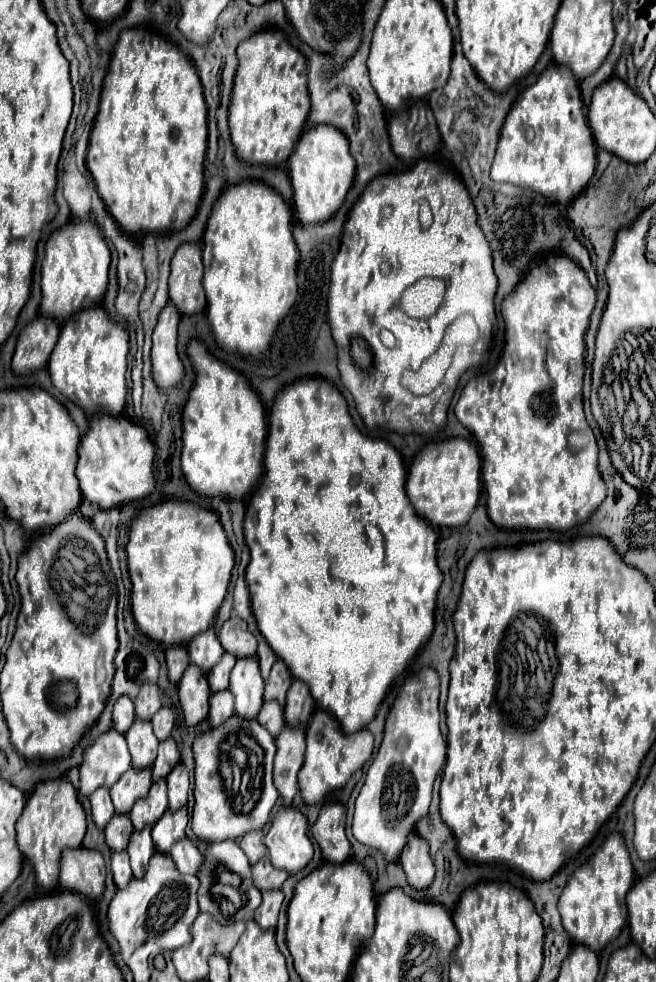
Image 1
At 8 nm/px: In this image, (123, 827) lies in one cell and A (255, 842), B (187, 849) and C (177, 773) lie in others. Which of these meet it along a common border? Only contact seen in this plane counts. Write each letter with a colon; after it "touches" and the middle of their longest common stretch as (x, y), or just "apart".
A: apart
B: apart
C: apart

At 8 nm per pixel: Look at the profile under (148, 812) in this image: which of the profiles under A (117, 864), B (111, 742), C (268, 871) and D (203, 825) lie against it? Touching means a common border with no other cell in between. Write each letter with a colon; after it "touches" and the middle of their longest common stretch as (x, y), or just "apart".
A: apart
B: apart
C: apart
D: apart

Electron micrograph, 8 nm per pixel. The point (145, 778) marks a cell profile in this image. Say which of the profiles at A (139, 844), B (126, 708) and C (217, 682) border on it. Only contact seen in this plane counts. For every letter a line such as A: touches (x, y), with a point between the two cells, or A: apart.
A: apart
B: apart
C: apart

